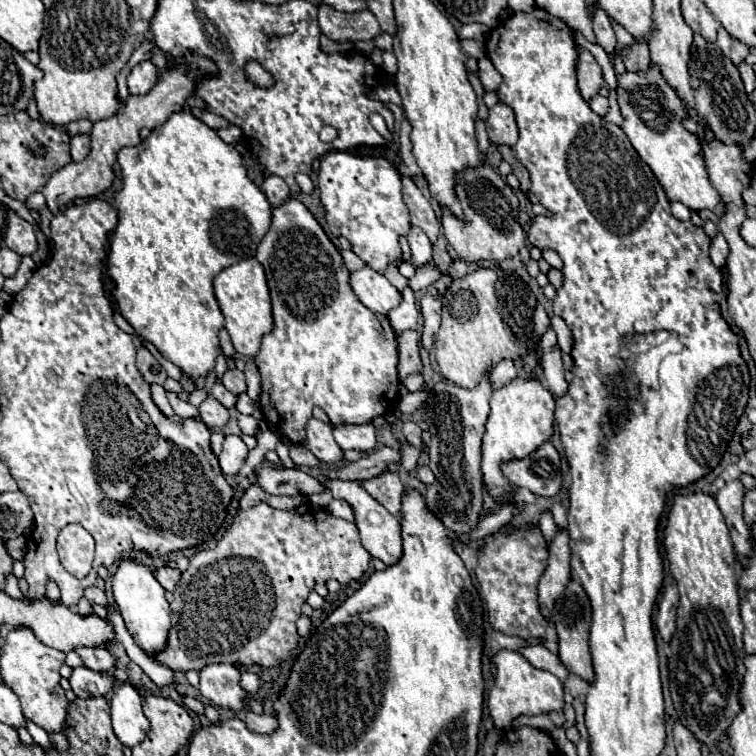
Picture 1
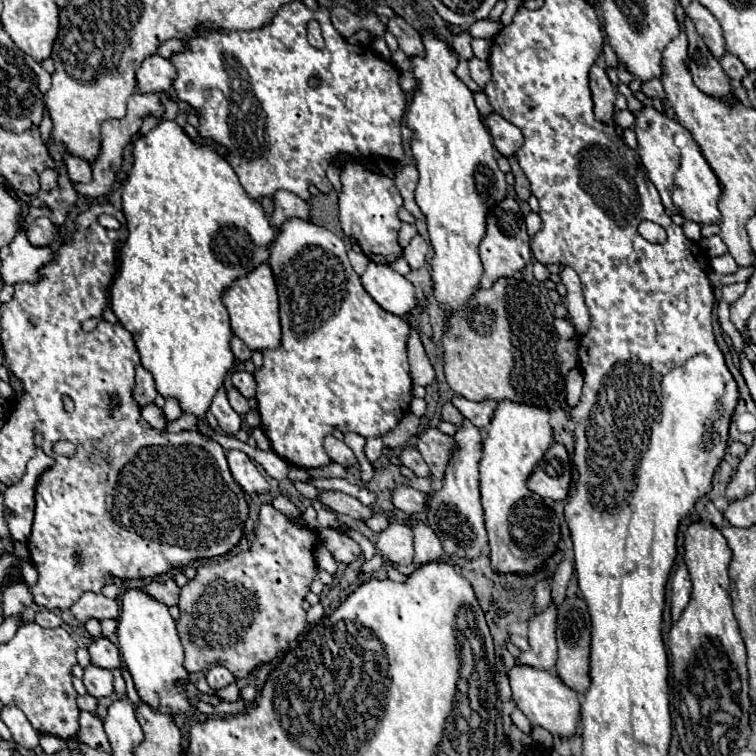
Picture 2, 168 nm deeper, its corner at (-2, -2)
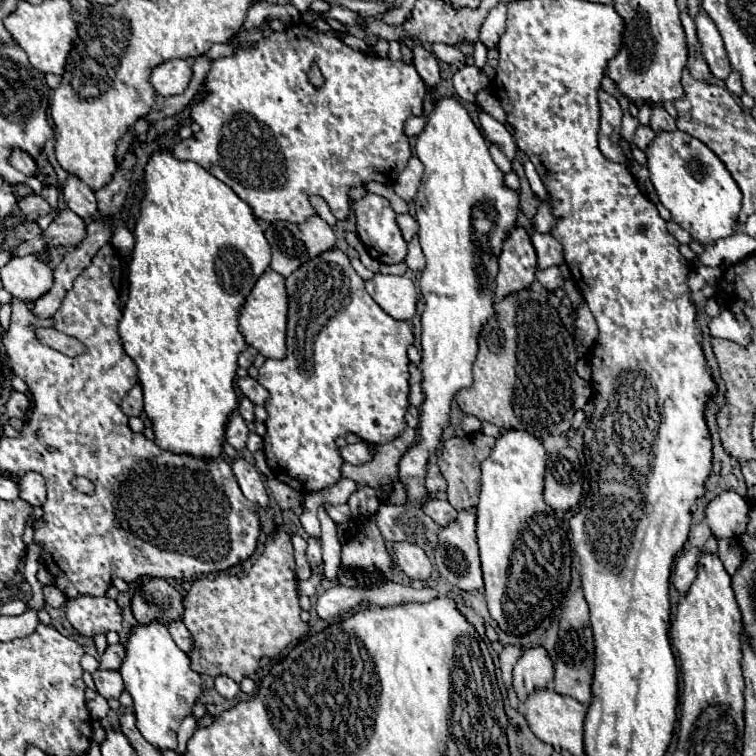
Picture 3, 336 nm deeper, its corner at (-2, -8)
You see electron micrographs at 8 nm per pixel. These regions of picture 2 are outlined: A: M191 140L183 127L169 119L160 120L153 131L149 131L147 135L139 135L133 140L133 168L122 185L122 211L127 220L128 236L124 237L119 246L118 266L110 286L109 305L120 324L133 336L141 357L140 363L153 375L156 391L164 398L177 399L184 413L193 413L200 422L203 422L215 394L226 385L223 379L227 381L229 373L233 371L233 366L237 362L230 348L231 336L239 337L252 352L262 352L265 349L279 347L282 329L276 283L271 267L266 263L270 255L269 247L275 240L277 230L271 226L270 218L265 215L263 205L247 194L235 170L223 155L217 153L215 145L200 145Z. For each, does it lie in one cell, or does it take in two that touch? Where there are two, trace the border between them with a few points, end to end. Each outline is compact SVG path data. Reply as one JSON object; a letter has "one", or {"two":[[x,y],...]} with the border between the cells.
{"A":{"two":[[265,262],[235,278],[222,291],[222,303],[234,335]]}}

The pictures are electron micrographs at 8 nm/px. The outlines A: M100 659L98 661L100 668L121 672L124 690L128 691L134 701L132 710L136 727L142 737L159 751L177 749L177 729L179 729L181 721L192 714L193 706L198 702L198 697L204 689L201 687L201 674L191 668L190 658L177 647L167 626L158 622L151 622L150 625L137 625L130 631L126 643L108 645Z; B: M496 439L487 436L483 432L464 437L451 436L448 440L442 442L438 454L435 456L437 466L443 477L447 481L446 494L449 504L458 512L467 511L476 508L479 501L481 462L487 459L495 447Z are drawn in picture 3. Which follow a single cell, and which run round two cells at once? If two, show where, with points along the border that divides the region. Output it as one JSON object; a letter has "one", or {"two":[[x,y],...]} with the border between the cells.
{"A":{"two":[[126,643],[123,660],[119,669]]},"B":"one"}

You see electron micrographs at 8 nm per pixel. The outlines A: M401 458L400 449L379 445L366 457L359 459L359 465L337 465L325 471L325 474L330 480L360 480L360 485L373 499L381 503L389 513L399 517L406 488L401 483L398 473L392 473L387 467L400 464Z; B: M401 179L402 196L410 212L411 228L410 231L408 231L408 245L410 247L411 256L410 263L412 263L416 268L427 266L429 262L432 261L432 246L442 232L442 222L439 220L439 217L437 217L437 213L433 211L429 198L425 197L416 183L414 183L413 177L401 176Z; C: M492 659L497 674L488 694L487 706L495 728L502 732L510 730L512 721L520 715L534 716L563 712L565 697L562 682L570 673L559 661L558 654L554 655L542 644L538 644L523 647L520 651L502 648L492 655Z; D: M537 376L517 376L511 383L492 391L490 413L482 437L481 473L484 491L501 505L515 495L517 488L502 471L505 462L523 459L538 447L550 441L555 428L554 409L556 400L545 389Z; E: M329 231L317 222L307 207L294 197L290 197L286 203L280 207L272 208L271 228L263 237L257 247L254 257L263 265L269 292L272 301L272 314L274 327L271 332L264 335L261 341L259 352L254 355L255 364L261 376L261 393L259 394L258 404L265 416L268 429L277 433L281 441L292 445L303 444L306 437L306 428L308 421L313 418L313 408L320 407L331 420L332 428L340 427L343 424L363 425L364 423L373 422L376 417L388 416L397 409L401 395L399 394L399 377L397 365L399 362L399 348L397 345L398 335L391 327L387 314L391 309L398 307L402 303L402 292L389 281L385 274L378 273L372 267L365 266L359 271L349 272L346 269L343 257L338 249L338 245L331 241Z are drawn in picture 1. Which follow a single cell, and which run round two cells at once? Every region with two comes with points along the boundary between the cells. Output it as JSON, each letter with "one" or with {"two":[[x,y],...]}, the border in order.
{"A":{"two":[[387,470],[385,469],[375,476],[360,480]]},"B":{"two":[[411,226],[420,228],[432,244]]},"C":{"two":[[518,651],[532,664],[552,672],[562,681]]},"D":"one","E":{"two":[[351,272],[349,283],[354,294],[374,312],[381,312],[386,315]]}}

